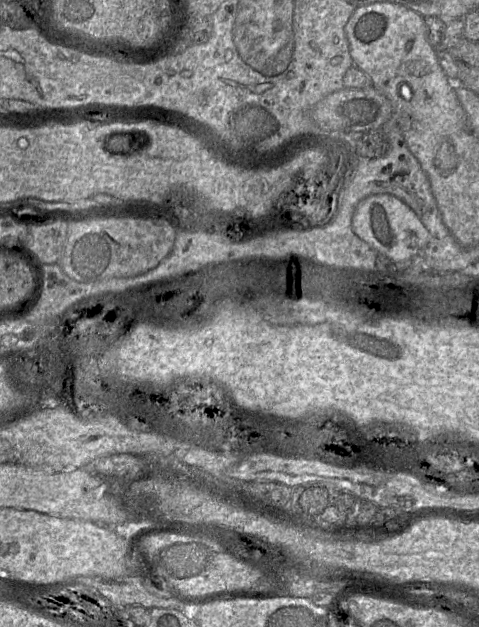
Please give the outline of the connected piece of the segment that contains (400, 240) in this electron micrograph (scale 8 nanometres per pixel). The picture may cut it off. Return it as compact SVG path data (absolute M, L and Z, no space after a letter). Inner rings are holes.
M390 194L371 195L361 200L352 218L353 232L393 262L404 262L417 255L429 242L429 232L403 201Z

